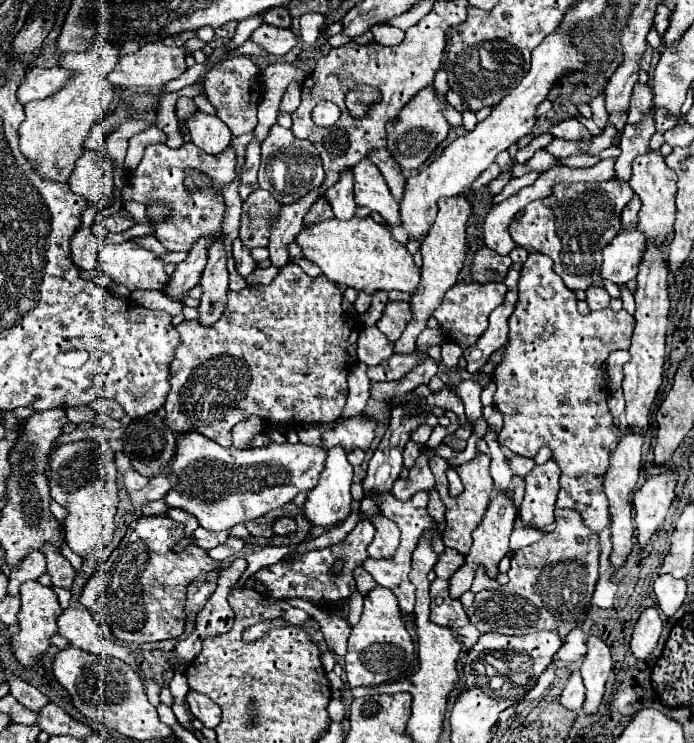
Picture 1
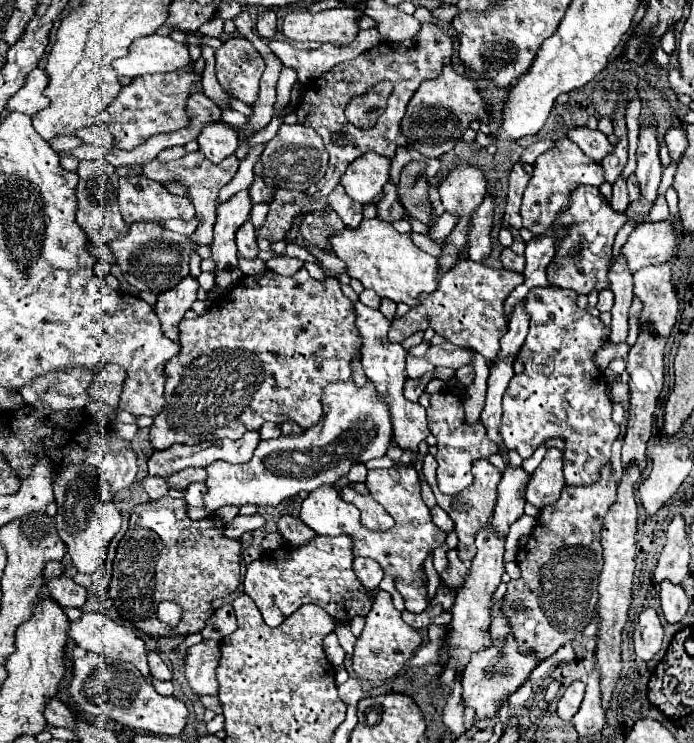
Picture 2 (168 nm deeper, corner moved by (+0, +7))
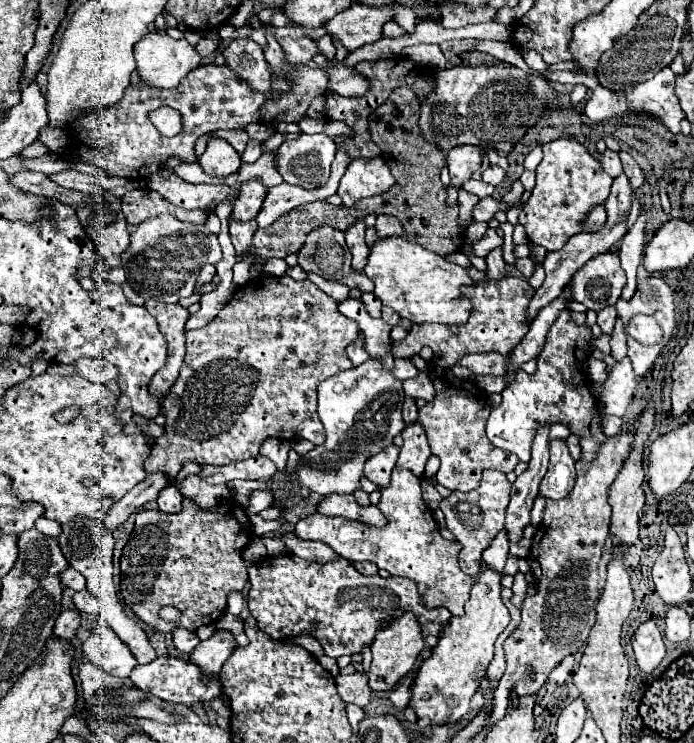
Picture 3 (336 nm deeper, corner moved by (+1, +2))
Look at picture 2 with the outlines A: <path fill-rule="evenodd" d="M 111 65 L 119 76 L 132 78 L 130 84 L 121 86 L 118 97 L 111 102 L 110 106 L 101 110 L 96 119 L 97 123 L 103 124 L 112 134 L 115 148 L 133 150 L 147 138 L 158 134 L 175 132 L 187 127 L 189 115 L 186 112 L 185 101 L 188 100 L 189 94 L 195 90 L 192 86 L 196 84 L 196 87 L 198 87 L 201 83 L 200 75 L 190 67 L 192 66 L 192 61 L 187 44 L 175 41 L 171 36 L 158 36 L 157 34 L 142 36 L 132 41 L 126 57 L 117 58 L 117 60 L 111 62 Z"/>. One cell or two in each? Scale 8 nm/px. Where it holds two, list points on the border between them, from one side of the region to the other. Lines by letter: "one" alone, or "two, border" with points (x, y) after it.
A: two, border (190, 67), (166, 72), (146, 73), (132, 78)

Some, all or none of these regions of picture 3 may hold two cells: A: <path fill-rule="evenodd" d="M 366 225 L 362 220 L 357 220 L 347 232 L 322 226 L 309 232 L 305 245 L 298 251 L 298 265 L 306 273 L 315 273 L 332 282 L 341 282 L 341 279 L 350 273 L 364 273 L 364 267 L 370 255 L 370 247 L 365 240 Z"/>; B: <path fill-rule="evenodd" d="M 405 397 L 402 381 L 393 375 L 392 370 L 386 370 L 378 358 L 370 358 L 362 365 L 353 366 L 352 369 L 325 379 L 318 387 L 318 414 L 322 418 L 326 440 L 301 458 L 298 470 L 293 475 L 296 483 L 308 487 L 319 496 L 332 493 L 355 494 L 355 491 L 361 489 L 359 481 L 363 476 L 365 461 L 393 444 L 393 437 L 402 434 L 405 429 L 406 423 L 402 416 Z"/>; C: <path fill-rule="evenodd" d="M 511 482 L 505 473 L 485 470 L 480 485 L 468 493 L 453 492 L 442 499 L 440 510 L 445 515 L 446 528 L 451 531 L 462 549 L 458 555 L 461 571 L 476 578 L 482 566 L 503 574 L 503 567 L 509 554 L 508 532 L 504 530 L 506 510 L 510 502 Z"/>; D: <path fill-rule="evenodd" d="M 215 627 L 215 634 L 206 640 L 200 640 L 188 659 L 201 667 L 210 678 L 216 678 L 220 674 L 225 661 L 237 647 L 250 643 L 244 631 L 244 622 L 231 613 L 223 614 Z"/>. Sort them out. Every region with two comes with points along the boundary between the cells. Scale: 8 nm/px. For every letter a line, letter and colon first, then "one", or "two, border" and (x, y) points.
A: two, border (345, 232), (345, 242), (351, 256), (351, 268), (353, 271)
B: one
C: two, border (503, 530), (481, 553), (481, 563), (483, 565)
D: two, border (216, 630), (218, 628), (225, 628), (240, 645)

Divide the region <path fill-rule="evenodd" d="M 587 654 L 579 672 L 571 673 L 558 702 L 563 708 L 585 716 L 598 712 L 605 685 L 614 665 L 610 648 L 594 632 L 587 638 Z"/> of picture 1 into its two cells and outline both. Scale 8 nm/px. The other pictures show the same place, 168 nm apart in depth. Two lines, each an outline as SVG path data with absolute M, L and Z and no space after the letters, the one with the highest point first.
M594 632L587 638L587 654L579 670L585 685L585 701L581 713L585 716L598 712L605 693L605 685L614 665L610 648Z
M580 672L571 673L566 686L561 692L558 702L563 708L574 712L576 715L581 713L585 701L585 685Z

